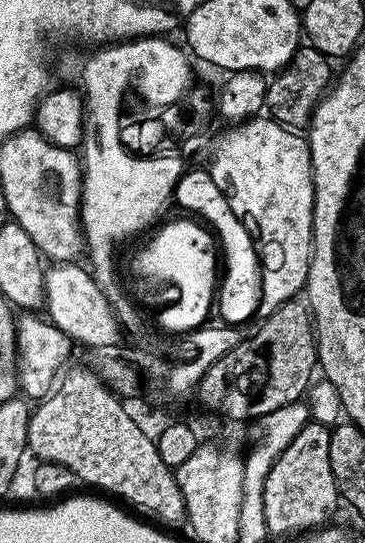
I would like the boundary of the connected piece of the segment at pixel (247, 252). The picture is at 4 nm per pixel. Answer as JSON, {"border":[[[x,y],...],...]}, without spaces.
{"border":[[[207,169],[185,171],[175,186],[173,193],[175,203],[178,202],[187,213],[204,218],[204,222],[218,226],[226,238],[227,249],[230,250],[230,267],[226,279],[226,294],[218,298],[217,313],[227,325],[240,326],[242,322],[254,318],[262,298],[262,268],[255,252],[254,240],[244,228],[242,222],[232,212],[231,206],[212,180]]]}

